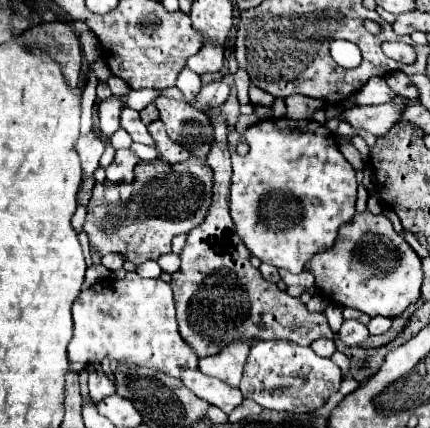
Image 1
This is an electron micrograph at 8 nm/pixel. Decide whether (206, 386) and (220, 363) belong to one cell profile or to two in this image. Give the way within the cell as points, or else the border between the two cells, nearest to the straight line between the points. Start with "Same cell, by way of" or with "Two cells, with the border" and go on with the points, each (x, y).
Two cells, with the border (199, 370), (202, 373), (204, 373), (204, 375), (209, 375), (210, 377), (221, 379), (222, 381), (225, 381), (228, 385), (239, 388)

